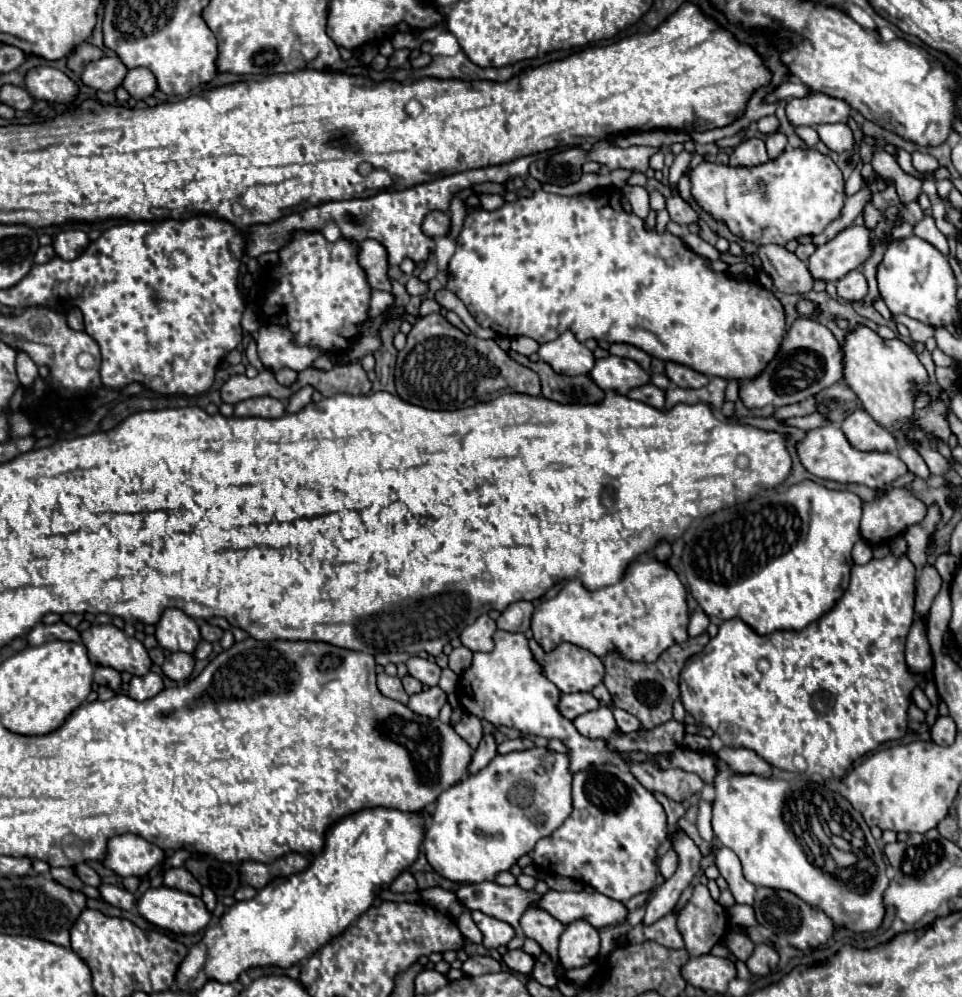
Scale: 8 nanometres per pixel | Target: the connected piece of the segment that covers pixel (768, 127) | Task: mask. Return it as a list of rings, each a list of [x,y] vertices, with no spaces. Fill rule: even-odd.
[[[771,115],[771,117],[763,117],[763,119],[757,123],[757,127],[759,127],[759,131],[761,131],[761,133],[771,135],[771,133],[775,133],[775,131],[777,131],[779,121],[777,121],[777,117],[775,117],[775,115]]]

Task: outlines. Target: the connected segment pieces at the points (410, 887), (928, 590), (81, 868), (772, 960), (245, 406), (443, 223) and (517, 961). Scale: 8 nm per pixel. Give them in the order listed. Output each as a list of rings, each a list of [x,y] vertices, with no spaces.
[[[403,871],[403,873],[391,883],[391,891],[393,891],[393,893],[411,893],[411,891],[417,891],[415,877],[413,877],[409,871]]]
[[[923,567],[923,573],[917,577],[917,591],[915,591],[915,613],[917,619],[927,619],[929,607],[939,593],[941,577],[935,567]]]
[[[87,863],[75,865],[73,871],[75,871],[75,875],[77,875],[83,883],[87,883],[87,885],[91,885],[91,887],[99,887],[99,885],[101,885],[101,877],[99,877]]]
[[[765,943],[755,945],[753,955],[747,959],[747,967],[753,975],[767,975],[777,967],[777,963],[779,963],[779,955]]]
[[[255,397],[235,405],[235,417],[281,417],[285,407],[275,397]]]
[[[431,211],[423,219],[421,229],[427,237],[445,237],[449,233],[449,215],[445,211]]]
[[[523,949],[507,951],[507,953],[503,955],[503,961],[505,961],[505,965],[507,965],[509,969],[519,971],[519,973],[523,973],[523,975],[531,973],[533,967],[535,967],[535,957],[531,957],[531,955],[525,953]]]

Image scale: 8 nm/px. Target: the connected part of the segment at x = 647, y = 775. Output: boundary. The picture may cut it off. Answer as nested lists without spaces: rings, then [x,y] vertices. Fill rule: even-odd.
[[[633,763],[629,767],[643,787],[653,793],[663,793],[673,801],[685,801],[703,789],[703,781],[697,775],[679,769],[659,771],[659,767],[651,767],[651,763]]]

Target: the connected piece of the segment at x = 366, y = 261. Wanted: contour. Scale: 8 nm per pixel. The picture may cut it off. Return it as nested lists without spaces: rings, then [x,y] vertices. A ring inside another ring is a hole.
[[[365,239],[359,243],[359,265],[367,271],[371,289],[391,291],[391,279],[387,275],[387,249],[379,241]]]

